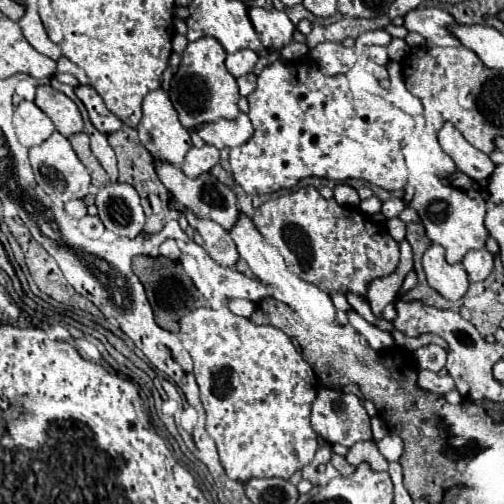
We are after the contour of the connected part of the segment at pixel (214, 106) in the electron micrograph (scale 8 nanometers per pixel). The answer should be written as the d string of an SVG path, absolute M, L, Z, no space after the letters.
M199 38L199 42L189 42L181 54L181 66L171 80L169 96L179 114L181 124L187 130L195 130L201 124L215 122L219 118L235 120L241 112L237 108L239 88L237 80L225 68L225 50L215 42L215 38Z

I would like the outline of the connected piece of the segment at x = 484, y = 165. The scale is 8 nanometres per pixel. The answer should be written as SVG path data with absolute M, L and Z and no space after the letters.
M445 122L445 126L439 130L439 144L453 158L457 168L461 172L465 172L467 176L475 178L487 192L489 178L495 170L493 160L479 148L471 146L451 122Z

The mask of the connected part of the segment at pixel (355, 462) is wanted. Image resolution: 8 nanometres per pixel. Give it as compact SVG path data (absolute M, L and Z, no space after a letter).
M357 442L357 444L349 450L349 454L347 454L347 462L349 462L351 466L359 466L359 464L363 464L363 462L371 464L371 462L375 462L375 460L377 460L377 472L387 470L389 462L383 458L383 454L377 450L377 446L375 446L373 442Z

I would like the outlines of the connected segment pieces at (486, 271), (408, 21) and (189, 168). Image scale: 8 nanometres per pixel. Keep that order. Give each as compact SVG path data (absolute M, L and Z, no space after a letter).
M487 248L473 250L463 258L461 264L467 270L469 280L479 282L479 280L485 280L491 274L491 270L493 270L493 254Z
M417 8L405 14L405 28L409 32L419 32L423 38L433 38L433 36L447 36L449 34L449 26L455 24L455 18L441 10L441 8Z
M205 144L201 148L191 148L185 156L185 162L181 166L183 174L189 178L197 178L205 172L209 172L219 162L219 150L211 144Z

